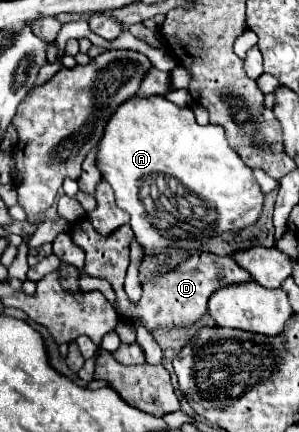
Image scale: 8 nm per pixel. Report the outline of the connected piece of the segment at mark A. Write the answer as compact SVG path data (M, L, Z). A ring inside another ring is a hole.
M135 95L117 107L97 145L97 167L103 179L113 187L117 205L131 215L129 225L145 253L159 253L163 247L185 251L201 249L209 237L255 223L263 207L261 187L253 179L251 169L229 147L223 129L199 125L191 107L177 107L163 95Z

